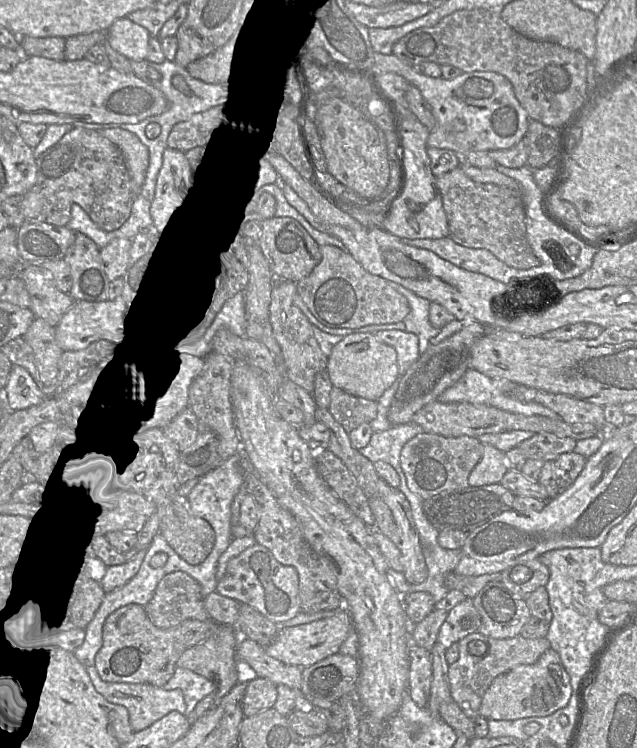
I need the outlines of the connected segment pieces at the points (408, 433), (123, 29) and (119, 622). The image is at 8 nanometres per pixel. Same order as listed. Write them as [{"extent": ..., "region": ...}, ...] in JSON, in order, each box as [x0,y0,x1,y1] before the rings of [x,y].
[{"extent":[359,422,422,474],"region":[[[413,422],[392,426],[385,431],[373,432],[369,443],[359,451],[372,463],[384,461],[390,464],[397,474],[404,474],[400,465],[401,450],[406,442],[422,432],[422,428]]]},{"extent":[106,18,151,60],"region":[[[128,18],[114,21],[106,33],[110,46],[129,60],[147,60],[151,35],[144,27]]]},{"extent":[95,604,220,688],"region":[[[127,604],[109,614],[102,629],[102,646],[95,656],[100,678],[109,683],[151,684],[162,688],[173,676],[181,654],[209,638],[220,626],[212,619],[188,619],[163,629],[155,626],[143,606]]]}]

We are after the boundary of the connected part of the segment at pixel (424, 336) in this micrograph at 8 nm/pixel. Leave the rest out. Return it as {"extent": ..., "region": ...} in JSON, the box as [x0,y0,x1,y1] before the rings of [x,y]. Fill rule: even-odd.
{"extent":[388,280,440,353],"region":[[[388,280],[388,284],[407,299],[410,306],[410,312],[403,320],[406,327],[405,331],[417,335],[419,353],[424,353],[430,345],[431,338],[435,337],[440,331],[440,329],[432,326],[429,321],[429,308],[431,302],[417,296],[415,293],[398,283]]]}

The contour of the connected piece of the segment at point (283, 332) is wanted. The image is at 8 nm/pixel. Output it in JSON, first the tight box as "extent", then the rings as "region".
{"extent":[269,280,328,394],"region":[[[280,280],[274,284],[269,306],[269,323],[281,348],[288,379],[312,394],[315,376],[318,372],[326,370],[328,357],[322,352],[314,336],[312,324],[293,302],[293,296],[297,293],[296,283]]]}

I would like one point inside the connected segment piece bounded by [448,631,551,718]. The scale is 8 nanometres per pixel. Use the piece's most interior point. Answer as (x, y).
(481, 659)

